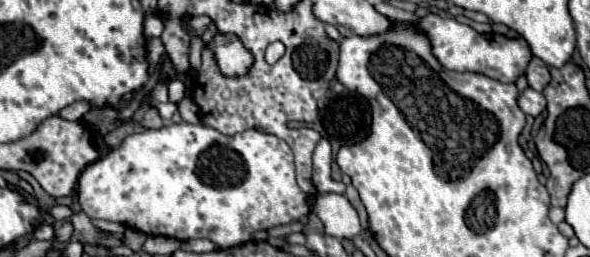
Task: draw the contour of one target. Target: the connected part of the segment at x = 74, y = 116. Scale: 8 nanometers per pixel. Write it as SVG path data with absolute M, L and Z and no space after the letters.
M75 101L75 103L69 105L67 109L63 109L59 115L61 115L63 119L77 121L77 119L81 119L89 109L91 109L91 103L87 103L87 101Z

